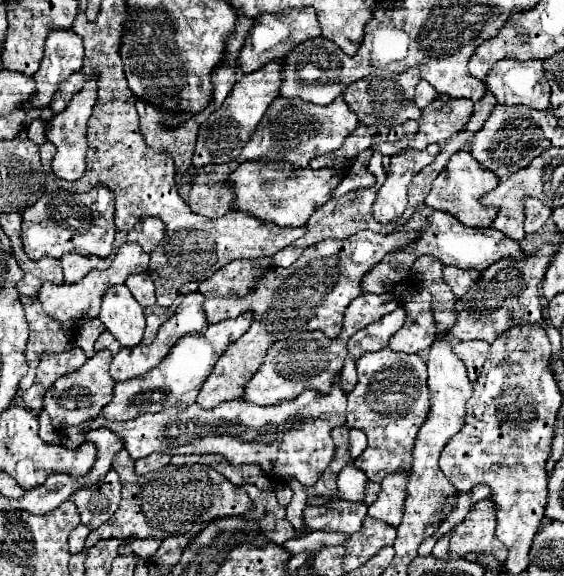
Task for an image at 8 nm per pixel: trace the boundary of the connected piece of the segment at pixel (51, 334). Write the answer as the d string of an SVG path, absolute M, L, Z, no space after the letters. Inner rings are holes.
M21 296L21 302L25 306L25 318L29 322L29 342L25 350L29 372L21 378L19 388L27 390L33 384L35 368L39 366L41 354L59 354L59 352L71 350L75 344L73 344L73 338L61 330L59 322L43 314L41 304L35 296L33 298Z

